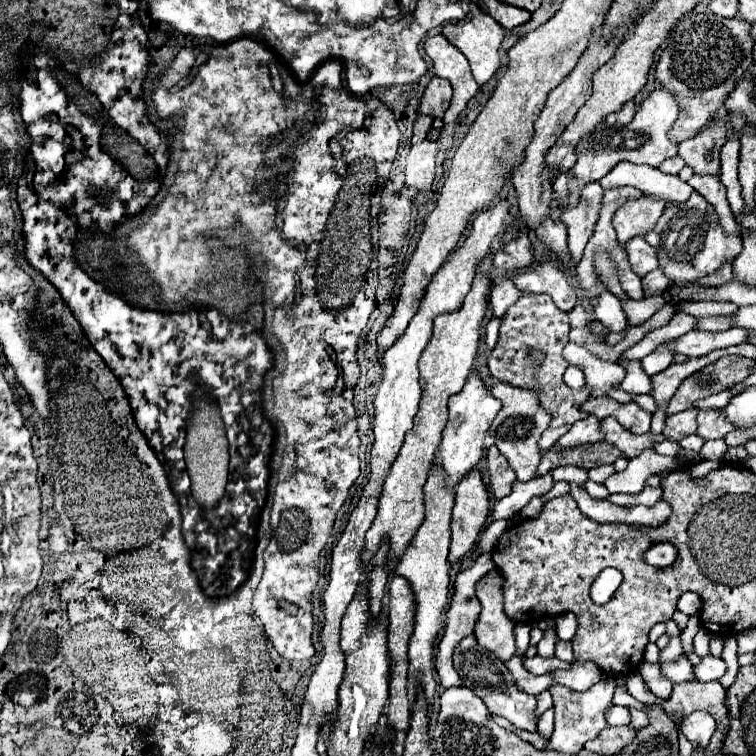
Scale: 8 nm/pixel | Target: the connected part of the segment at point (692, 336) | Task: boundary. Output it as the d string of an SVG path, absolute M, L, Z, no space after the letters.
M729 328L723 332L705 332L693 330L679 340L675 340L675 352L685 356L705 356L715 348L727 348L735 344L747 342L747 330L743 328Z

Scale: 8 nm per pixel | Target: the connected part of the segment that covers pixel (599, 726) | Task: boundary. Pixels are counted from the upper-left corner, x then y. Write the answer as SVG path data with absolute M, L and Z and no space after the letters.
M605 676L601 682L597 682L587 692L573 692L559 684L551 686L549 692L555 702L555 732L553 732L547 748L557 750L557 752L567 752L567 754L577 754L587 740L597 738L597 734L607 726L605 708L611 704L613 690L615 690L615 680L609 676Z

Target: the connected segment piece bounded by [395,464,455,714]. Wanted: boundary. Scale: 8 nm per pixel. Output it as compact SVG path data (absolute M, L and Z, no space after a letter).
M437 464L431 466L429 478L425 484L425 520L419 526L417 534L409 542L403 558L395 566L395 574L403 576L409 580L415 600L417 600L417 620L415 620L415 630L409 642L409 682L411 688L423 686L425 696L429 700L429 714L431 714L431 704L433 704L433 694L435 694L435 680L433 680L433 642L437 640L441 628L443 628L443 614L449 604L447 596L447 586L449 586L449 540L451 540L451 510L455 502L455 492L453 488L445 490L445 478L441 478L441 470L437 470Z

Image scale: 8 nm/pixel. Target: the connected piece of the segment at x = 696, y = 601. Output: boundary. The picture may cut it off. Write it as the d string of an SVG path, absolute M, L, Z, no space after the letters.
M685 592L685 594L679 598L677 610L683 612L683 614L687 614L687 616L697 616L699 610L701 610L701 598L699 598L699 594L695 594L695 592Z

